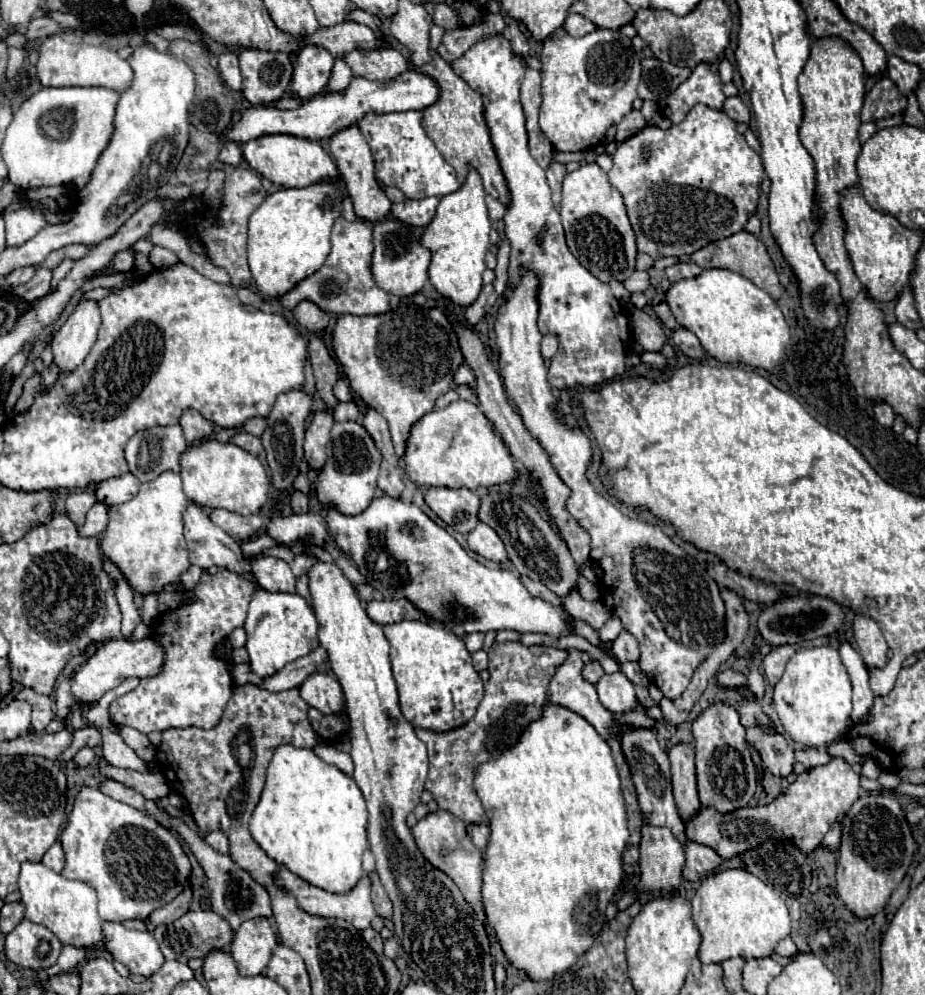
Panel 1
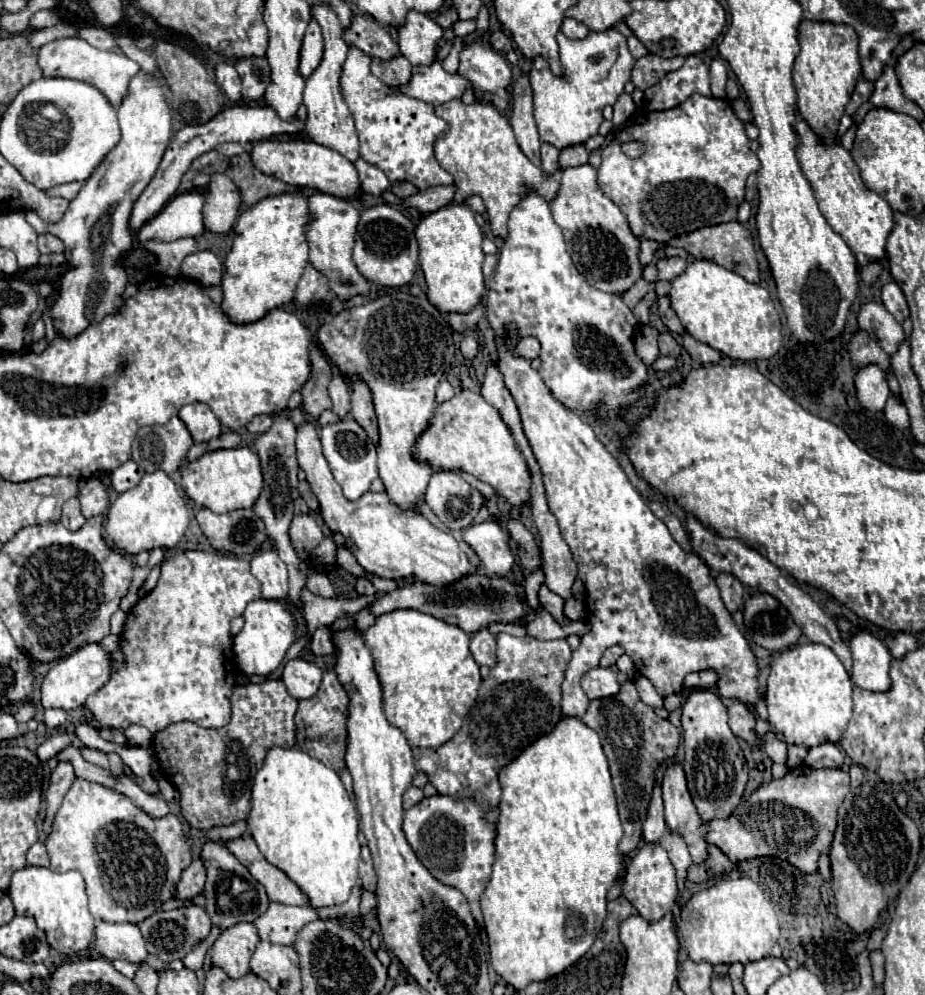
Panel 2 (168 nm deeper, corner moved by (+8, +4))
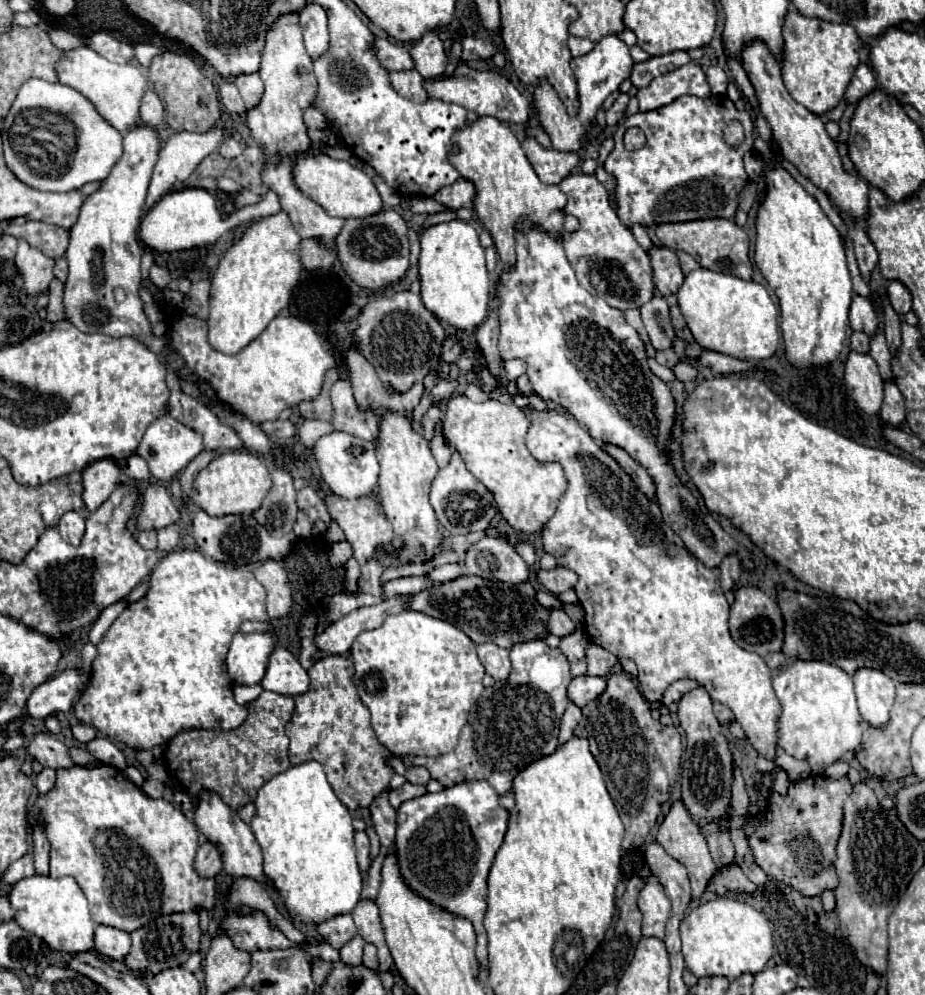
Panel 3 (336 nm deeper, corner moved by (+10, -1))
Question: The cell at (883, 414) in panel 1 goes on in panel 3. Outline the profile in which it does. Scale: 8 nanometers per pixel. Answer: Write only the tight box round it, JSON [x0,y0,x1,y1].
[846,352,884,414]

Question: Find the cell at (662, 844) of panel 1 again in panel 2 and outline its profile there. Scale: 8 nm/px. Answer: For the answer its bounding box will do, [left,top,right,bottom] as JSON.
[622,843,676,921]

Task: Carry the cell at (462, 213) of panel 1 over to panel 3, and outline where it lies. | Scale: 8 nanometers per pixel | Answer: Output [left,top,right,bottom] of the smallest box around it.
[420,220,490,330]

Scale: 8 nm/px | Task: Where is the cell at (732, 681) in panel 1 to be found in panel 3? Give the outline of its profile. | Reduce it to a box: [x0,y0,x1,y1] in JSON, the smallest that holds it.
[662,680,702,704]

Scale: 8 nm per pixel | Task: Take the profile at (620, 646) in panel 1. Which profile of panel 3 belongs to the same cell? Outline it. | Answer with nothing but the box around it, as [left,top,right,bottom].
[586,644,618,676]

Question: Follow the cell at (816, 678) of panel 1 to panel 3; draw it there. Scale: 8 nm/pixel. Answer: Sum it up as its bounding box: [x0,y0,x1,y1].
[772,660,862,774]

